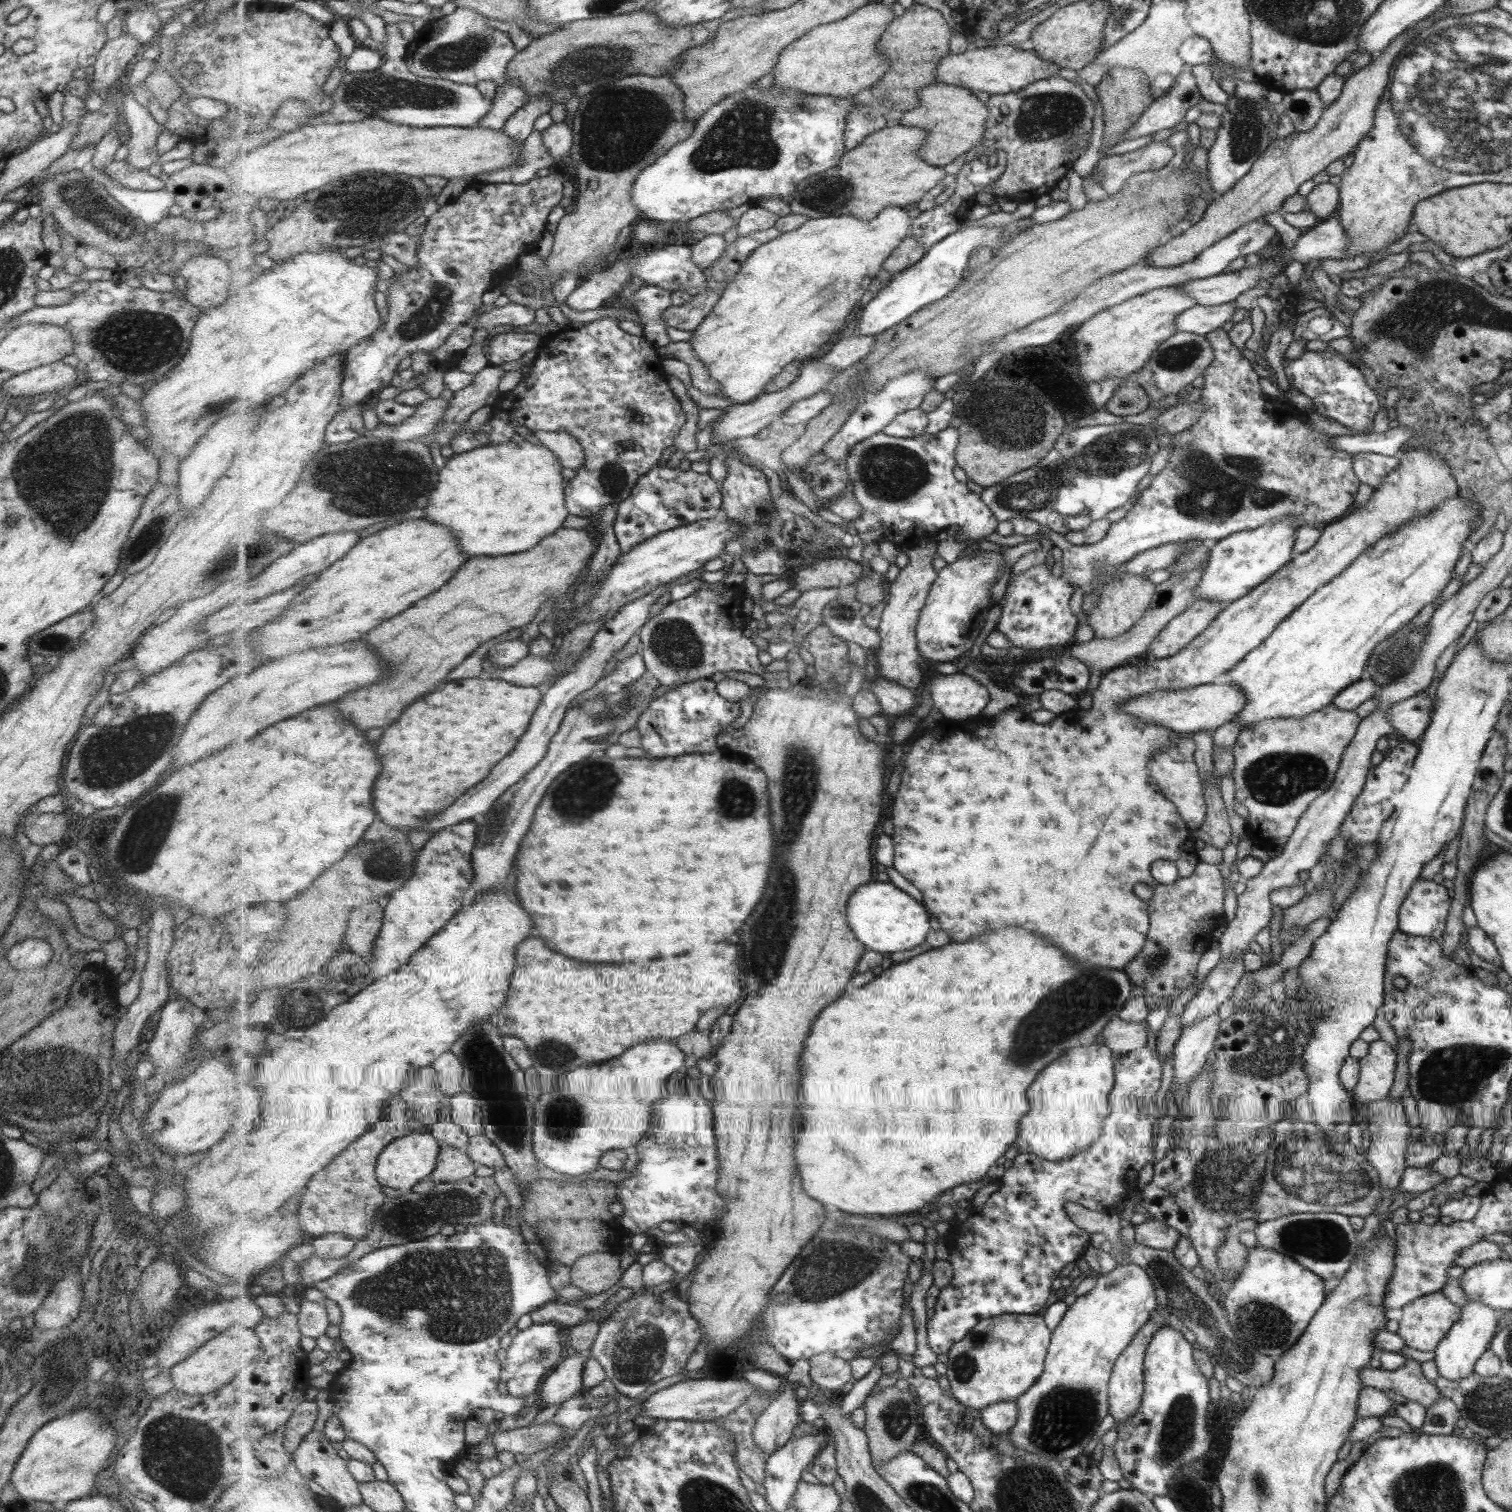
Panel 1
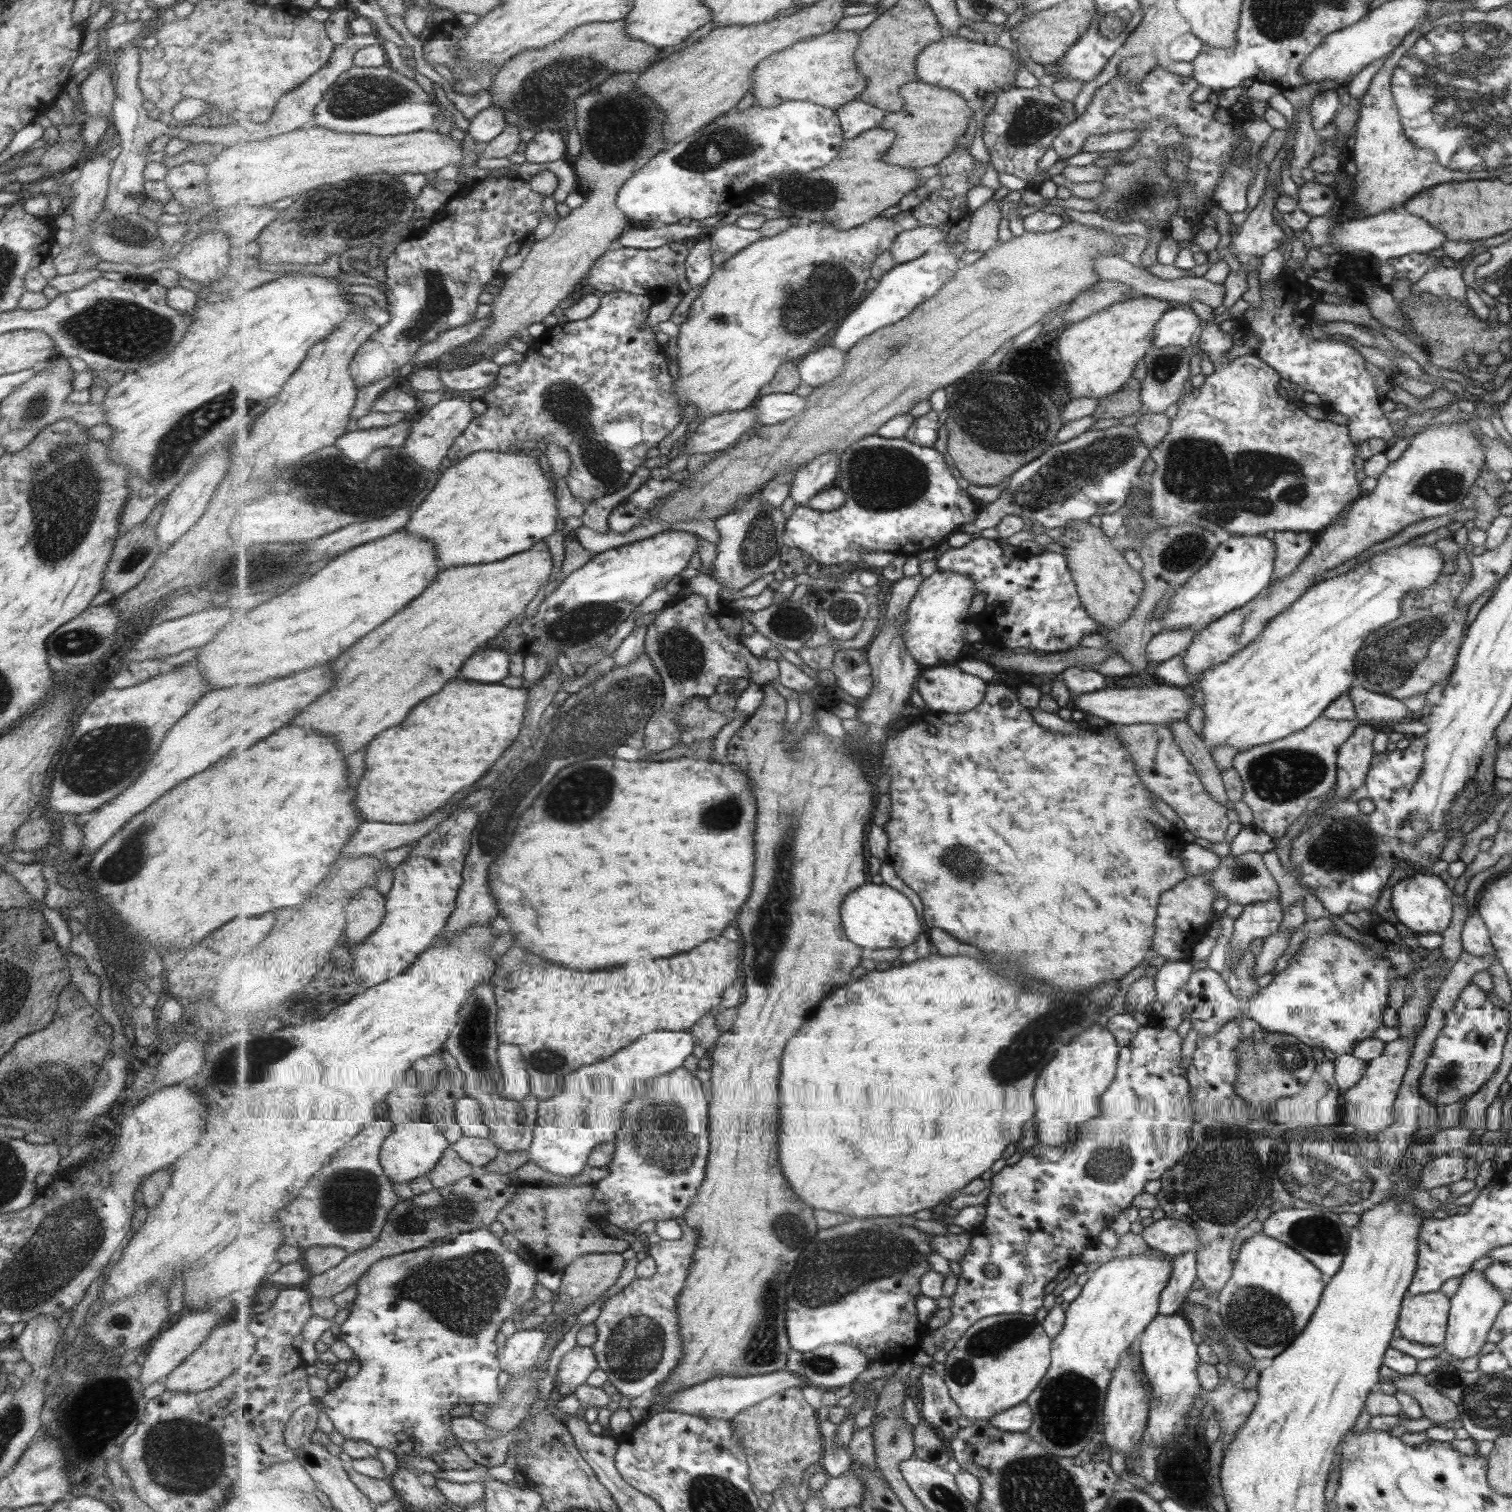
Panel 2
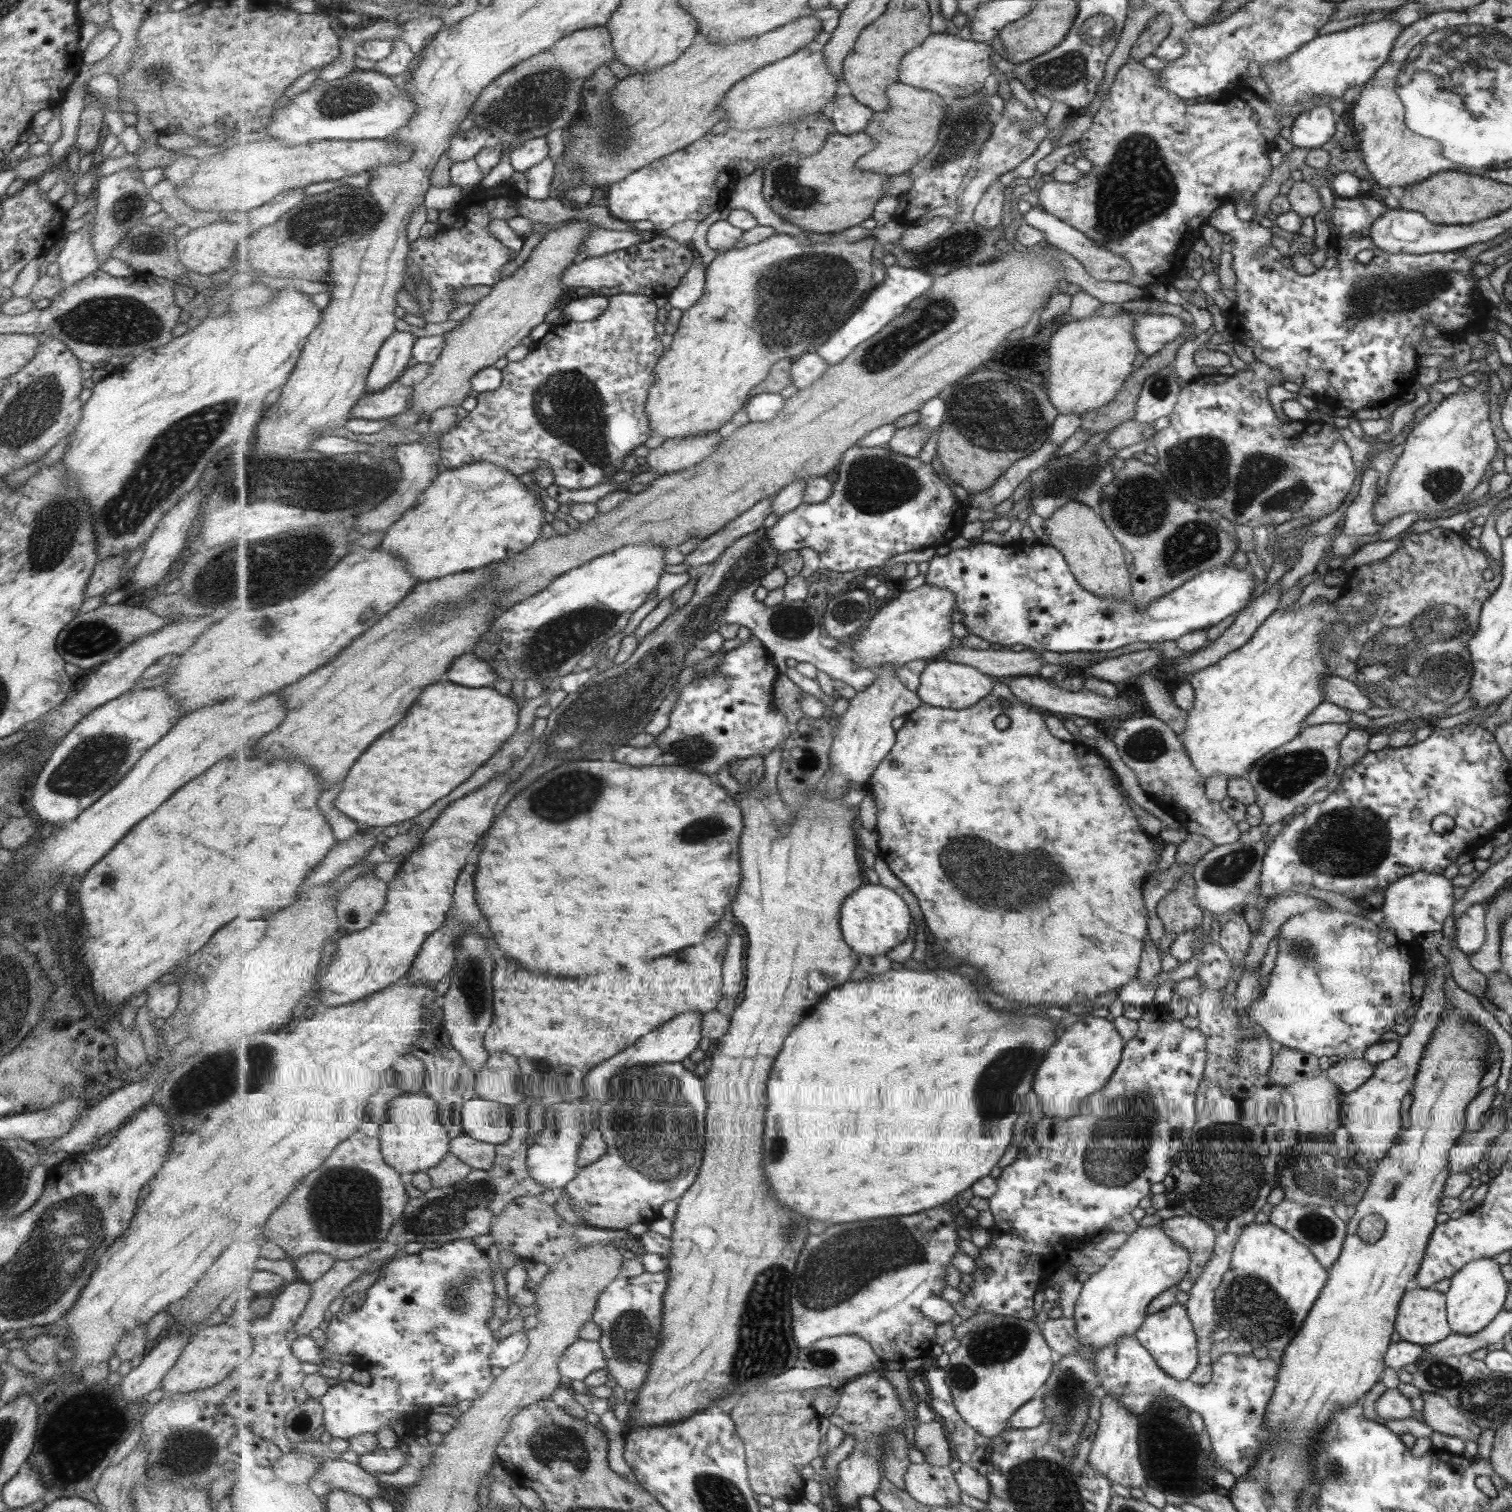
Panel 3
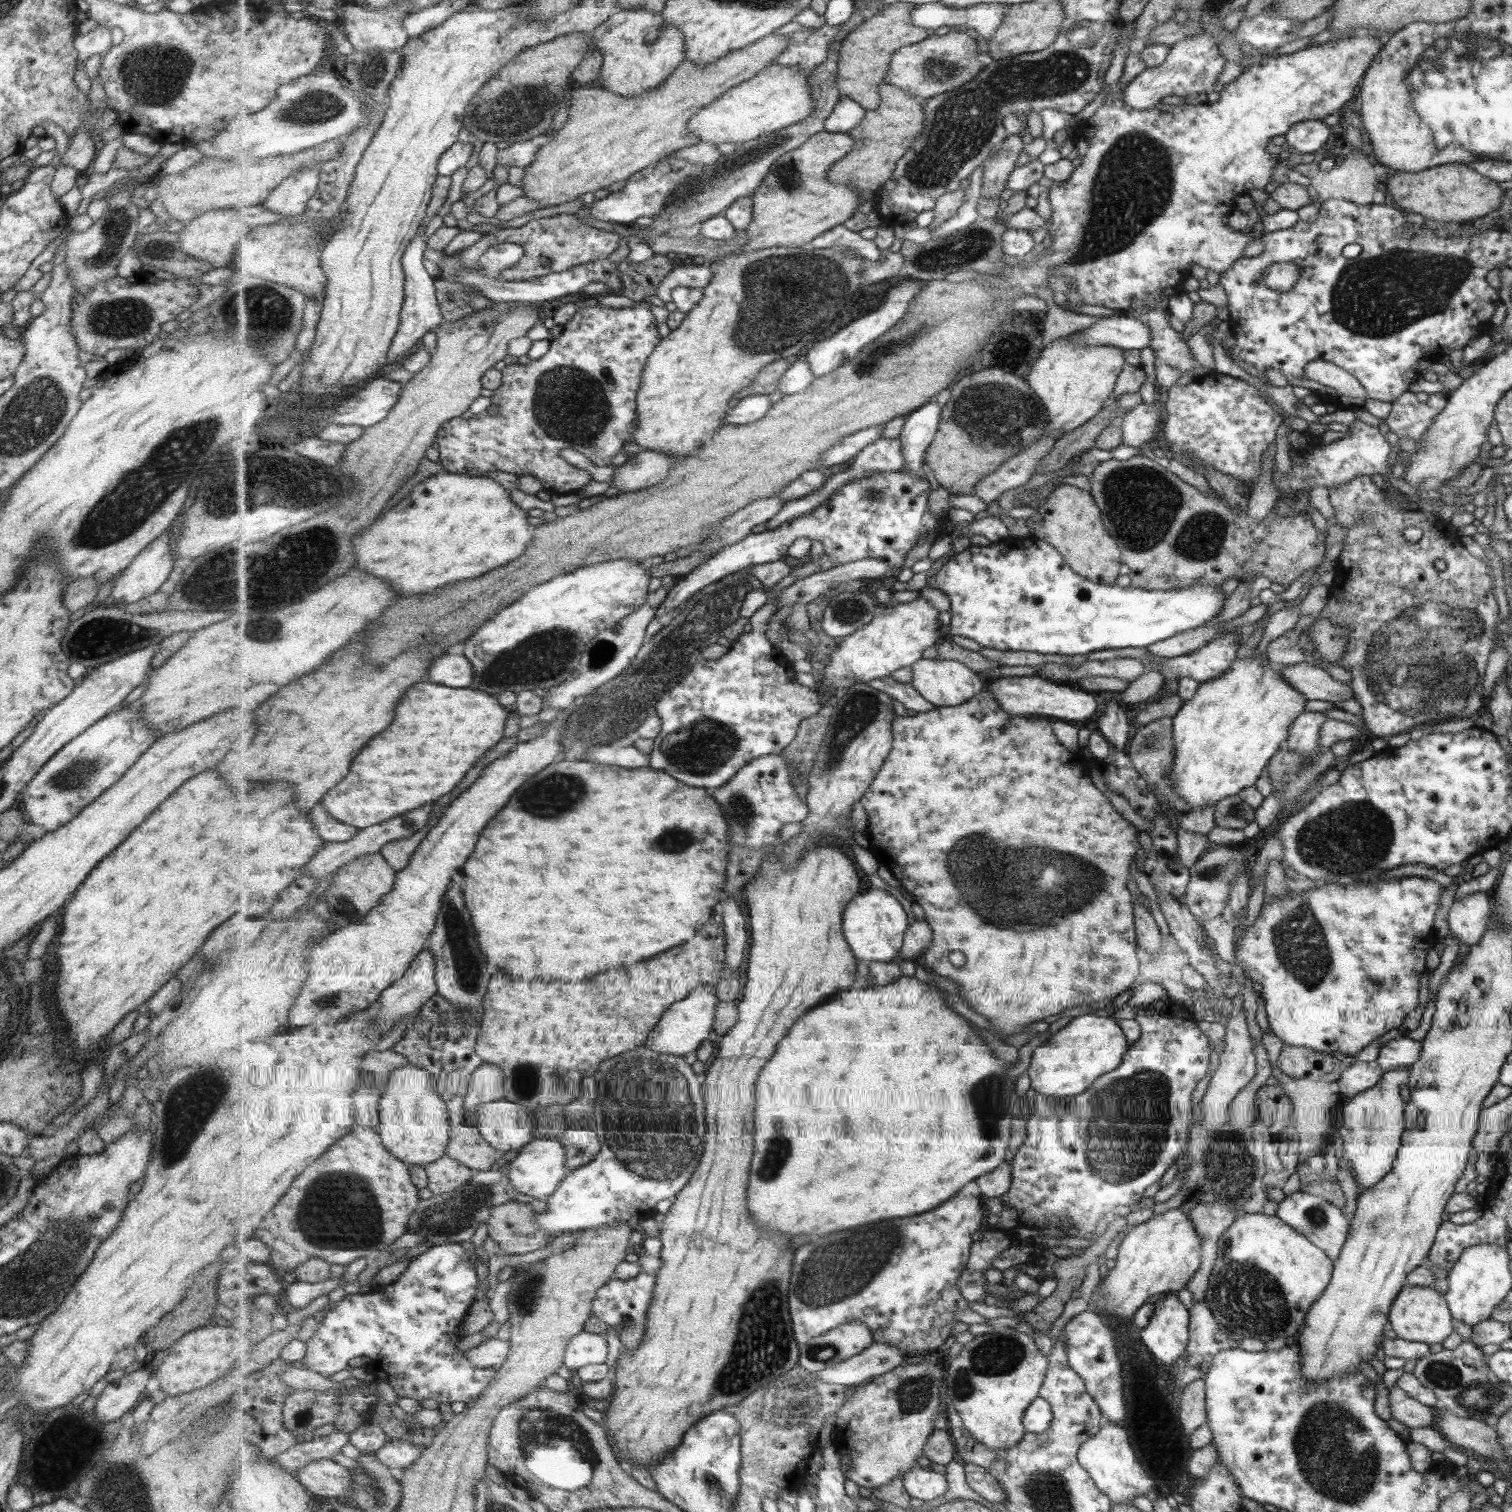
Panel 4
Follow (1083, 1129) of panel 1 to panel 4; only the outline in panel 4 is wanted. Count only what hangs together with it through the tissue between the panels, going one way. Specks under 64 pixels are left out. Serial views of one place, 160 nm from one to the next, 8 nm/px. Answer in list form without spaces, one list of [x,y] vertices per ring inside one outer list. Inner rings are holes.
[[[1090,1012],[1073,1017],[1065,1027],[1051,1035],[1033,1050],[1027,1069],[1031,1087],[1043,1096],[1063,1099],[1088,1090],[1096,1079],[1115,1070],[1123,1062],[1127,1039],[1115,1018],[1098,1017]]]

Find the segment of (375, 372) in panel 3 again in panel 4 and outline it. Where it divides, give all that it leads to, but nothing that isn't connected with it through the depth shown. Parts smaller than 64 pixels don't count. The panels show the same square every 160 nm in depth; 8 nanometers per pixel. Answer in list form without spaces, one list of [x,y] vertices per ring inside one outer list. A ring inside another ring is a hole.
[[[424,234],[417,235],[409,248],[405,251],[403,257],[404,272],[406,274],[406,298],[403,311],[401,312],[401,325],[398,328],[396,339],[393,342],[391,350],[389,350],[388,364],[383,371],[398,367],[401,361],[405,359],[405,354],[409,350],[413,350],[417,342],[422,340],[423,336],[430,332],[431,328],[436,328],[445,322],[441,305],[436,292],[437,278],[434,278],[427,272],[427,268],[423,266],[423,252],[427,250],[427,237]]]

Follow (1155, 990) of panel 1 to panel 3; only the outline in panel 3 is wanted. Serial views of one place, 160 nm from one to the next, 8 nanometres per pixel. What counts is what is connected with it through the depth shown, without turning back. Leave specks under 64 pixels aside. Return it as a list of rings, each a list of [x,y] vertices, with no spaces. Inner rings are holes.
[[[1189,880],[1177,883],[1175,892],[1169,892],[1156,902],[1155,914],[1165,932],[1176,935],[1185,930],[1196,930],[1201,924],[1201,910],[1196,900],[1196,885]]]

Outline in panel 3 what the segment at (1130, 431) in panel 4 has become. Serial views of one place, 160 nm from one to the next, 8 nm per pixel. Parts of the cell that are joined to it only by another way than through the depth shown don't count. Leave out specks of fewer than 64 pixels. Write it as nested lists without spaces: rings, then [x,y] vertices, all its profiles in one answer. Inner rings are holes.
[[[1167,364],[1145,378],[1136,400],[1135,422],[1151,424],[1158,418],[1169,416],[1180,389],[1172,372],[1175,372],[1173,366]]]

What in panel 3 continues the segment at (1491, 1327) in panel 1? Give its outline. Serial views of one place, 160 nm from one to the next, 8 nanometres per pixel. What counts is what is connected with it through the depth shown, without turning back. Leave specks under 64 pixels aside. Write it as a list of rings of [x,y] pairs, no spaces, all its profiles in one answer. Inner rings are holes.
[[[1492,1259],[1473,1260],[1462,1267],[1451,1279],[1445,1293],[1448,1327],[1452,1333],[1465,1336],[1475,1335],[1488,1326],[1504,1309],[1508,1295],[1508,1282],[1502,1274],[1502,1268]]]

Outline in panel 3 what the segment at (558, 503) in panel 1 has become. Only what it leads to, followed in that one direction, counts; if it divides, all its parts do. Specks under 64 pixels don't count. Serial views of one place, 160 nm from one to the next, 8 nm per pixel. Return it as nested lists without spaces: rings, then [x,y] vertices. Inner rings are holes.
[[[487,461],[456,469],[447,468],[419,498],[419,504],[413,508],[413,512],[415,514],[406,512],[401,520],[385,532],[378,548],[403,556],[401,560],[409,562],[410,573],[423,582],[481,568],[491,562],[505,560],[513,552],[523,552],[541,538],[545,524],[545,508],[532,489],[522,483],[516,474],[497,463]]]

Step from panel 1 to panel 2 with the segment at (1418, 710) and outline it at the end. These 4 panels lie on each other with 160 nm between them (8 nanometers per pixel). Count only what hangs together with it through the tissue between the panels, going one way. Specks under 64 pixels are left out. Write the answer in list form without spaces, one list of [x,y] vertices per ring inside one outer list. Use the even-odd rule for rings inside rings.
[[[1350,687],[1348,690],[1349,696],[1351,697],[1354,711],[1357,718],[1360,718],[1368,724],[1369,720],[1372,723],[1380,722],[1402,722],[1403,720],[1417,719],[1418,714],[1409,711],[1399,698],[1382,695],[1381,693],[1371,692],[1369,689],[1363,687]]]

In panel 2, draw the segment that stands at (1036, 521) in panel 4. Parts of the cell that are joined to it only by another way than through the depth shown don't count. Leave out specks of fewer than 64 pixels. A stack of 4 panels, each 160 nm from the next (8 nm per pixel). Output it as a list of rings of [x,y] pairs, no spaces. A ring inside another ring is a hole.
[[[1070,520],[1065,532],[1057,538],[1063,547],[1062,554],[1067,561],[1068,571],[1076,583],[1076,591],[1089,616],[1102,628],[1111,630],[1124,623],[1140,602],[1144,591],[1144,579],[1119,554],[1120,550],[1109,544],[1109,538],[1101,534],[1101,529],[1091,527],[1087,520]]]

